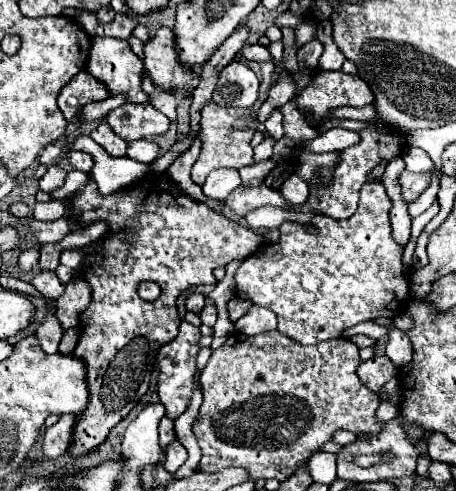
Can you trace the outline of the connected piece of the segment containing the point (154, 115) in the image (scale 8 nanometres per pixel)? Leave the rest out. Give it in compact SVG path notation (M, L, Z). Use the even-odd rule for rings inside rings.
M130 104L112 110L108 114L108 126L126 142L148 138L150 134L164 134L170 128L170 120L150 104Z

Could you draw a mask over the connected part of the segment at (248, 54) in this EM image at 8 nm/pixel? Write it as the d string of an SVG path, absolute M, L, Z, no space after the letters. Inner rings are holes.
M254 44L254 46L244 46L242 50L238 50L236 56L234 56L234 60L256 60L256 62L268 60L270 62L272 58L270 58L268 48L260 46L260 44Z

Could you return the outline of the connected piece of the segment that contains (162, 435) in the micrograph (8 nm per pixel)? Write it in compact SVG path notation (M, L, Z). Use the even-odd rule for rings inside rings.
M164 416L164 418L162 418L162 422L159 424L158 430L159 442L162 447L163 454L160 456L160 460L156 464L163 464L165 461L166 446L176 438L176 434L174 434L174 422L172 422L168 416Z

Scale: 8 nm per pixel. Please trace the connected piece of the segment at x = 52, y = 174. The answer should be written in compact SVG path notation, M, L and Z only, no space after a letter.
M50 166L46 170L46 174L40 178L40 190L50 194L50 192L62 188L64 180L66 180L66 170L62 170L60 166Z

